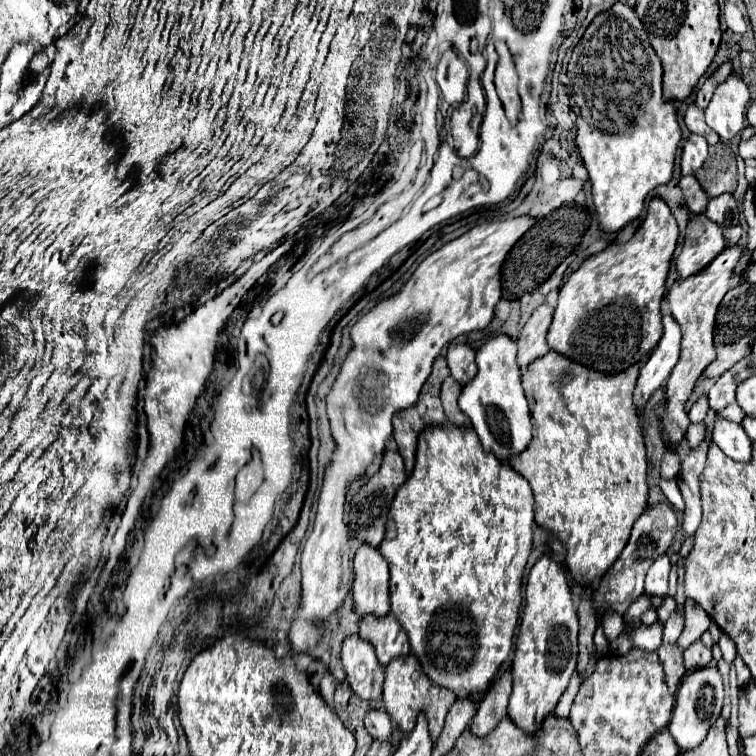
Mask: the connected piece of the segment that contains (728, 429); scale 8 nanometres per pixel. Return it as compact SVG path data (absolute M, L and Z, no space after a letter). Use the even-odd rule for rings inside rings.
M718 420L714 428L714 444L736 462L748 462L752 454L752 440L744 432L744 428L730 420Z

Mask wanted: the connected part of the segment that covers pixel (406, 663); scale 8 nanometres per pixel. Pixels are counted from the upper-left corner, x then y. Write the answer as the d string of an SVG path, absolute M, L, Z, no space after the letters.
M408 654L404 658L396 658L390 662L390 666L386 668L386 680L384 680L384 694L382 694L382 702L386 706L388 716L392 718L392 722L396 726L400 726L404 732L412 732L416 726L416 718L420 712L424 712L426 720L428 720L428 728L430 728L430 736L436 742L442 728L444 728L444 718L450 710L450 706L456 702L456 694L450 692L448 688L436 686L424 672L422 666L418 662L418 658L414 654Z

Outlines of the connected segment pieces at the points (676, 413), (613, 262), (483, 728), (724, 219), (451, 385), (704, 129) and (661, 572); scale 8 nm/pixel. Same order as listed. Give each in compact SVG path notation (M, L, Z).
M738 246L726 248L716 262L712 262L708 268L704 268L702 272L694 274L692 278L680 280L678 284L674 284L668 292L668 304L670 304L670 314L672 318L678 322L680 330L682 330L682 348L680 348L680 360L678 364L672 368L672 374L666 382L666 410L662 414L662 428L660 428L660 436L664 440L666 446L676 446L684 434L686 428L690 424L688 414L684 410L686 400L692 394L692 388L696 384L696 380L702 376L704 368L716 358L716 350L714 350L714 342L712 342L712 330L714 330L714 316L718 310L718 304L722 302L724 294L730 290L730 278L732 272L736 268L736 264L742 258L742 250Z
M654 196L650 200L646 218L626 244L610 244L600 254L594 254L588 260L584 260L582 266L576 272L572 272L566 284L560 288L554 320L546 336L550 350L566 356L572 362L578 362L604 374L618 374L646 360L650 350L654 350L656 342L660 342L662 338L660 302L664 296L664 284L670 270L672 254L676 250L676 242L678 242L676 218L672 216L664 200Z
M504 672L478 704L478 712L468 730L474 732L476 736L486 736L488 732L492 732L496 724L506 716L510 690L512 690L512 674Z
M720 194L716 198L710 198L704 214L722 228L736 226L738 224L738 202L732 194Z
M446 378L442 384L442 392L440 392L440 400L442 400L442 408L446 418L458 426L458 428L466 428L470 426L470 418L464 416L458 408L458 396L462 392L462 386L454 380L454 378Z
M690 104L690 106L688 106L686 116L684 116L684 122L686 122L686 126L688 126L688 130L690 130L690 132L704 136L704 138L706 138L706 142L708 142L710 146L712 146L712 144L716 144L716 142L720 140L720 138L718 138L718 134L716 134L714 130L710 130L710 128L708 128L708 124L704 122L704 112L702 112L700 108L696 108L696 104Z
M660 556L648 570L646 574L646 586L644 594L646 596L666 596L668 594L668 574L670 574L670 558Z

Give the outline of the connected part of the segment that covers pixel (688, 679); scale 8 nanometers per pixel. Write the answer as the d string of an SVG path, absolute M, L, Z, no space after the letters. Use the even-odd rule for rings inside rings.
M700 668L700 670L694 670L692 674L684 676L680 688L678 688L678 694L676 694L676 706L674 706L674 712L672 712L672 720L670 720L670 736L674 738L674 742L678 744L680 752L688 752L696 746L700 746L700 742L704 742L712 722L720 716L720 710L722 710L722 698L724 698L724 690L722 690L722 676L718 672L718 668ZM710 686L714 690L714 702L710 704L710 708L706 708L702 702L704 702L704 696L702 696L702 690Z

